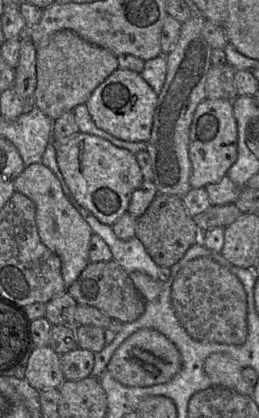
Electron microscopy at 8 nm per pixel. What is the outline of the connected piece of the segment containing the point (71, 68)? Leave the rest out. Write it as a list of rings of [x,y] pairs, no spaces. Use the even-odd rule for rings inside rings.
[[[69,29],[53,33],[46,43],[36,47],[36,50],[35,106],[52,120],[57,119],[64,112],[72,111],[77,105],[86,103],[94,89],[119,68],[117,56],[111,51],[85,41]]]

